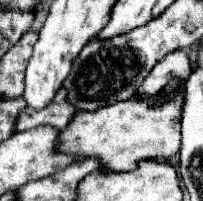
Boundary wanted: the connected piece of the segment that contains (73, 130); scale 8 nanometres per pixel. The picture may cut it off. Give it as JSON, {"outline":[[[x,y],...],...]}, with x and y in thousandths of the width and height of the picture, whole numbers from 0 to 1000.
{"outline":[[[867,468],[847,498],[798,488],[640,488],[611,507],[571,507],[552,527],[512,527],[463,557],[374,557],[345,617],[296,647],[276,746],[305,766],[355,766],[374,786],[483,786],[493,836],[512,856],[640,856],[670,836],[690,796],[818,796],[887,746],[887,557],[897,557],[906,468]]]}

